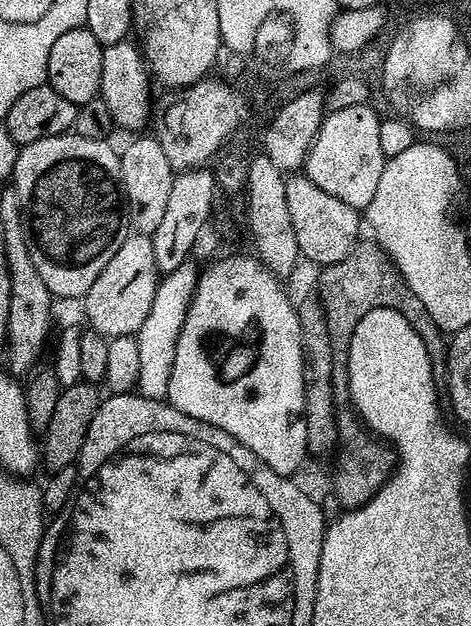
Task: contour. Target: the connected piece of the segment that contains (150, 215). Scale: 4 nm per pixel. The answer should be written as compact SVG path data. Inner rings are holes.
M142 134L131 140L134 141L126 149L123 147L120 152L124 212L128 217L129 227L135 233L151 237L157 226L163 221L176 170L168 162L164 149L153 135Z

